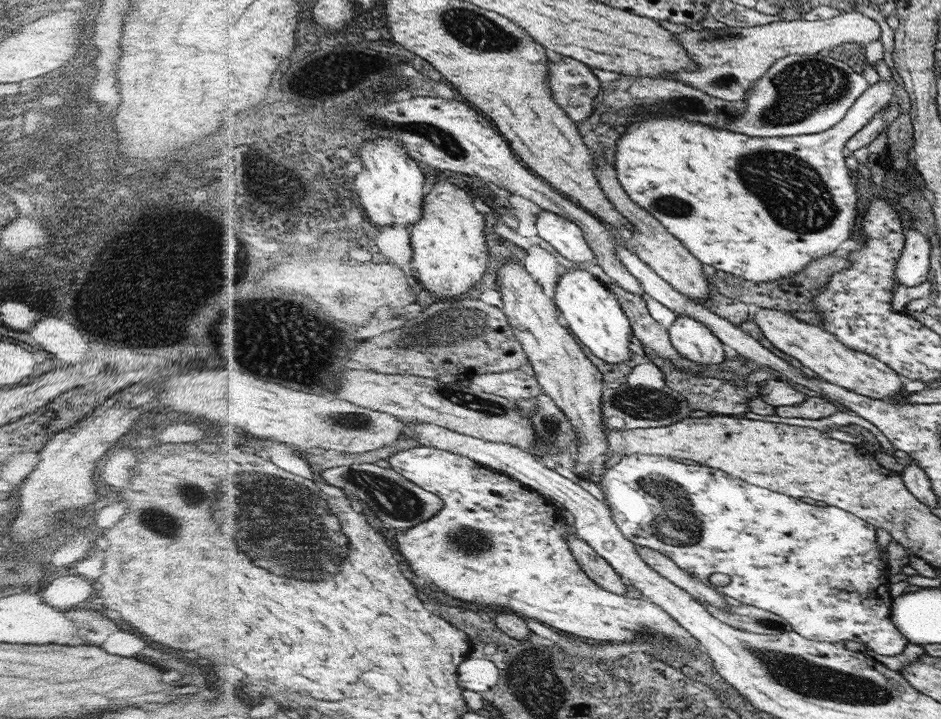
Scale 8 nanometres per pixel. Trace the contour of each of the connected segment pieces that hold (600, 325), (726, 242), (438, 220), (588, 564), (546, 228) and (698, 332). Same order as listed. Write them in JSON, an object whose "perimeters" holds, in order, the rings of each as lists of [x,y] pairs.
{"perimeters":[[[[568,268],[568,272],[563,274],[556,284],[554,291],[555,304],[557,308],[560,308],[562,316],[567,320],[568,328],[572,329],[574,336],[584,344],[588,346],[594,356],[598,356],[599,359],[608,362],[608,364],[622,364],[622,362],[628,362],[632,358],[632,350],[630,350],[630,340],[632,340],[632,328],[630,327],[630,321],[620,304],[615,298],[614,293],[610,288],[604,288],[598,279],[592,278],[592,273],[587,270],[581,270],[579,268]]],[[[893,76],[891,81],[878,80],[876,84],[869,84],[866,92],[863,92],[856,99],[854,106],[847,112],[847,116],[842,122],[827,131],[816,134],[756,137],[715,128],[714,125],[692,124],[692,122],[678,120],[678,118],[662,118],[662,120],[650,118],[650,120],[644,120],[644,122],[634,122],[634,124],[640,124],[640,126],[628,126],[628,130],[622,132],[620,139],[616,142],[615,171],[618,173],[619,182],[626,190],[627,196],[640,205],[640,208],[644,208],[646,212],[655,216],[656,220],[659,220],[664,228],[668,229],[668,232],[673,233],[680,241],[683,241],[684,245],[691,249],[692,256],[699,257],[704,264],[755,283],[790,278],[790,276],[798,274],[800,270],[804,270],[812,260],[836,252],[840,248],[840,244],[852,236],[852,230],[854,230],[856,218],[858,218],[858,196],[856,196],[856,186],[854,186],[854,182],[850,178],[850,172],[846,168],[842,150],[844,150],[844,144],[847,144],[852,136],[856,135],[856,132],[862,130],[872,120],[872,116],[876,115],[876,112],[879,112],[892,101],[895,91],[894,84],[898,83]]],[[[437,172],[434,188],[424,204],[424,218],[412,232],[413,264],[419,272],[419,280],[425,288],[434,292],[442,301],[473,297],[472,288],[484,278],[488,266],[486,240],[482,236],[484,220],[472,205],[473,197],[454,185],[441,172]]],[[[570,536],[568,545],[574,552],[576,560],[582,566],[583,570],[597,585],[607,589],[608,592],[619,595],[626,594],[626,583],[622,577],[608,564],[591,546],[588,546],[584,540]]],[[[548,210],[536,214],[538,235],[553,246],[564,258],[574,263],[595,264],[595,256],[583,229],[567,217]]],[[[676,314],[676,320],[668,328],[672,346],[684,356],[684,358],[711,366],[720,364],[725,360],[723,341],[715,335],[710,328],[706,328],[702,322],[696,322],[690,316]]]]}

